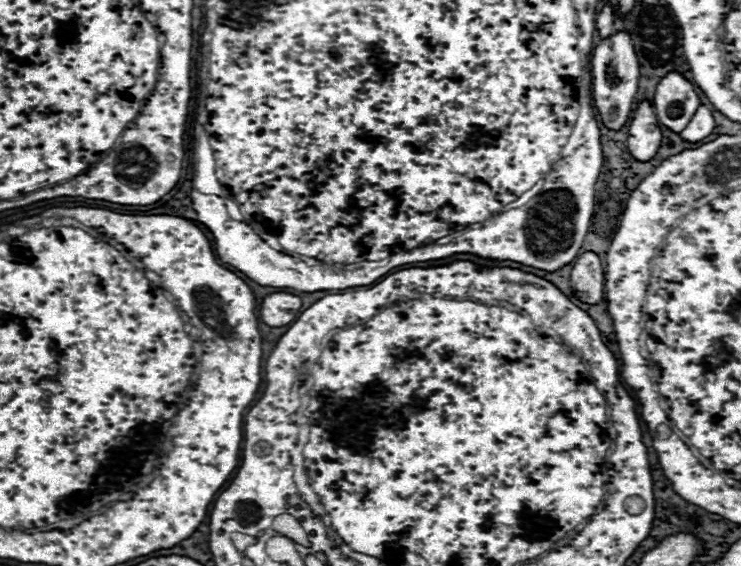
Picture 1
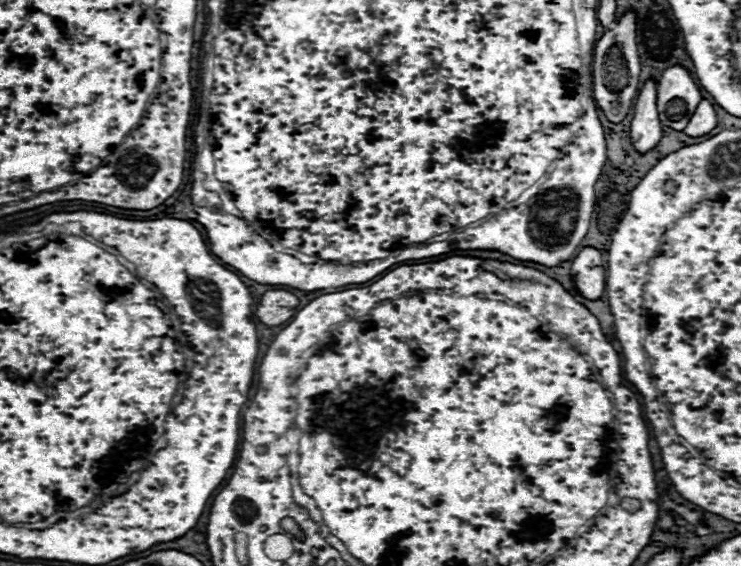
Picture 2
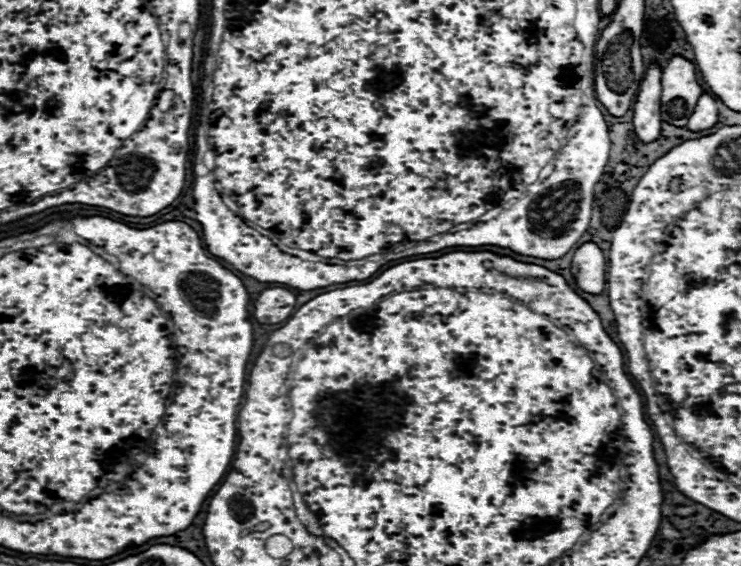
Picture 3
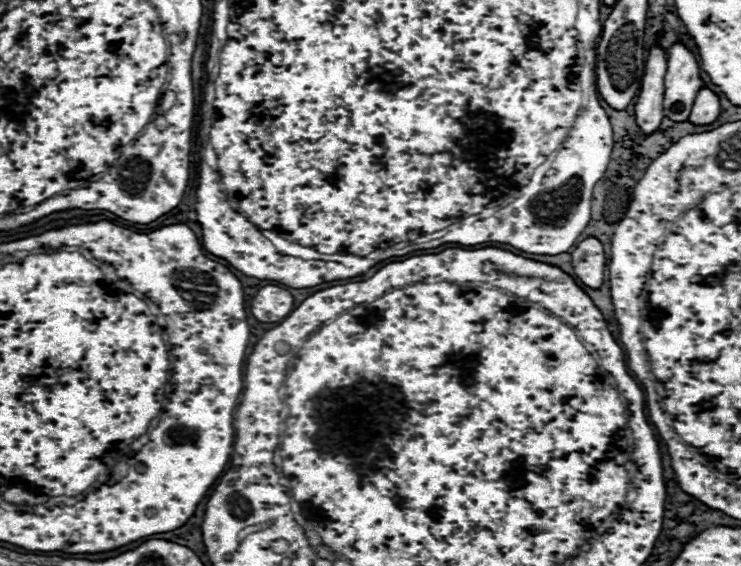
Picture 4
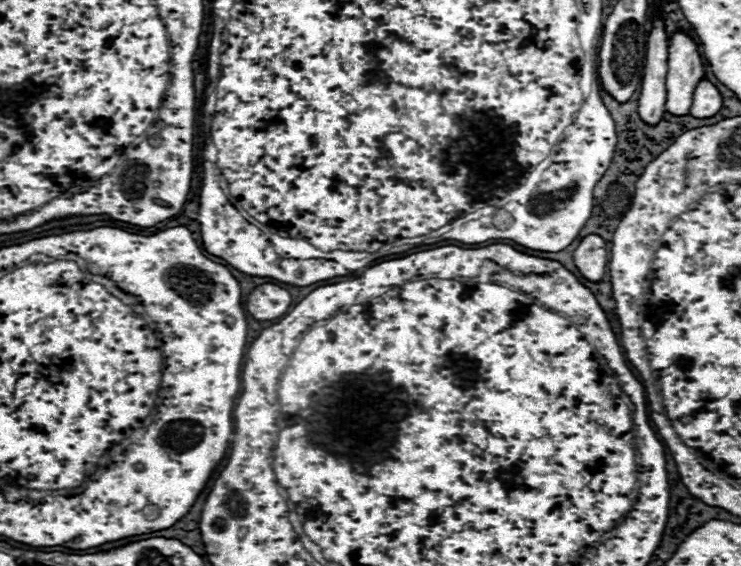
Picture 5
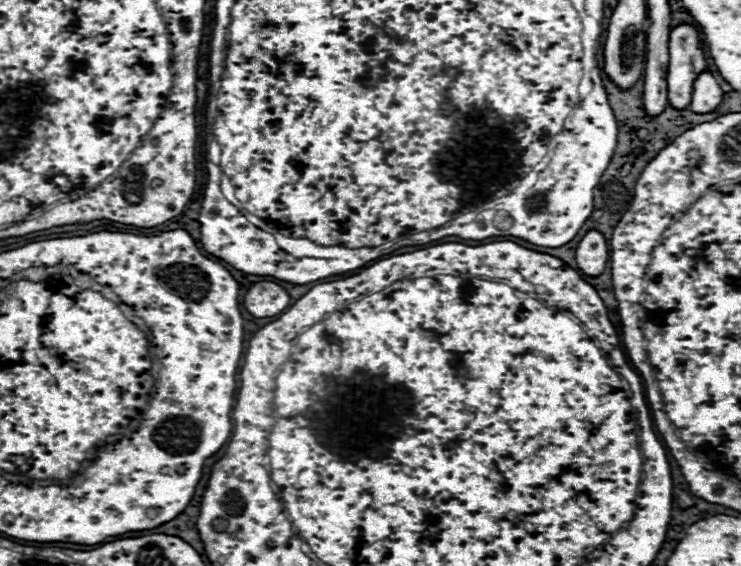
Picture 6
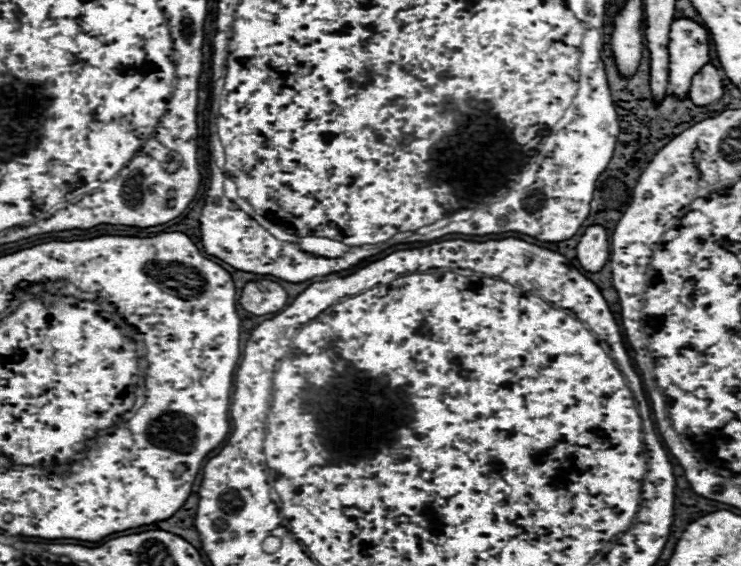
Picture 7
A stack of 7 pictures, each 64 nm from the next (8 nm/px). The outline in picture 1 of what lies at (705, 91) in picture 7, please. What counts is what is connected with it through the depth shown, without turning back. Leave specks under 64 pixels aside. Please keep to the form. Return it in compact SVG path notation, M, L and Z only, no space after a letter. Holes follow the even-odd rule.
M700 106L698 112L692 116L690 124L680 132L680 138L686 142L700 142L702 138L706 138L708 134L712 134L714 130L714 118L712 112L706 106Z

